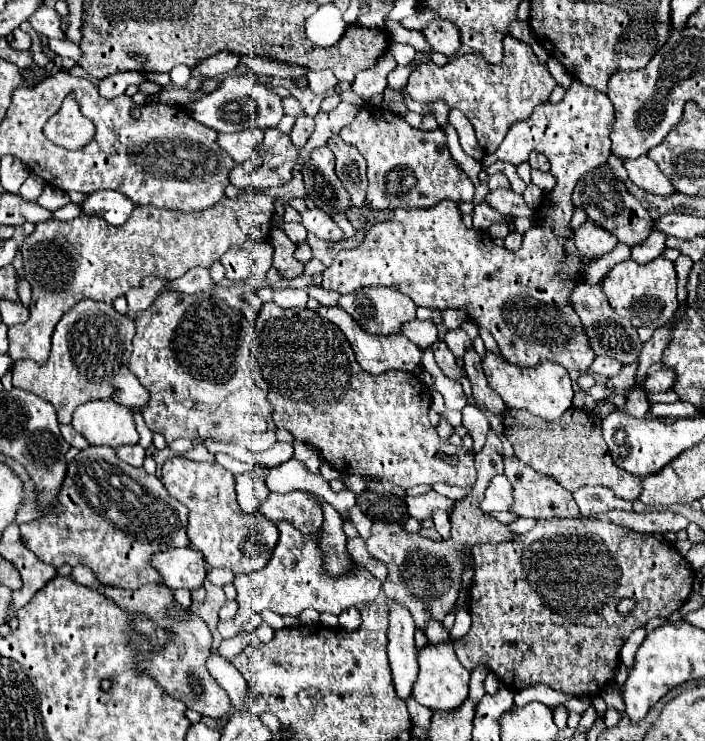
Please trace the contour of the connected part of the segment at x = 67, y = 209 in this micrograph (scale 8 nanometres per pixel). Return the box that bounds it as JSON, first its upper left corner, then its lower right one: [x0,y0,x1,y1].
[50,203,80,221]

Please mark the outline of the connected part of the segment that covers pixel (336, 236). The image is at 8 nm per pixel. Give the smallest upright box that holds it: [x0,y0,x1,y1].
[302,207,342,241]

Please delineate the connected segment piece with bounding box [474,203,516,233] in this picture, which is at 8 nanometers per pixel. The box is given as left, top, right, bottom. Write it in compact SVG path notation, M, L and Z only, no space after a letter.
M480 203L474 207L474 229L486 231L492 223L496 221L504 221L510 229L510 233L516 233L516 225L514 225L514 217L510 215L502 215L498 213L494 207L490 207L488 203Z

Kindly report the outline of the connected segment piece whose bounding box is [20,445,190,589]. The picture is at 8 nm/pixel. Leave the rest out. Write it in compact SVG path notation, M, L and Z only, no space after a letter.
M90 445L80 451L76 459L68 465L68 473L64 479L64 487L60 491L58 507L36 521L20 525L20 533L24 545L36 553L36 557L48 565L86 565L90 571L108 585L116 585L122 589L138 589L144 583L156 581L162 583L158 573L150 569L150 555L158 551L166 551L170 547L188 547L188 509L170 497L166 487L156 475L144 471L144 467L132 467L124 461L118 461L116 451L112 447Z

